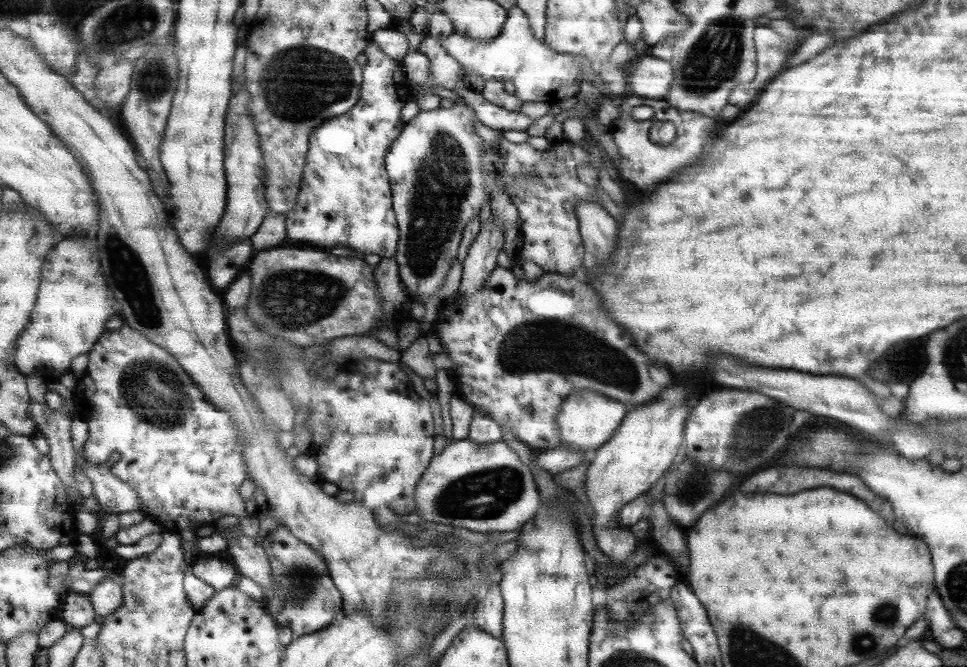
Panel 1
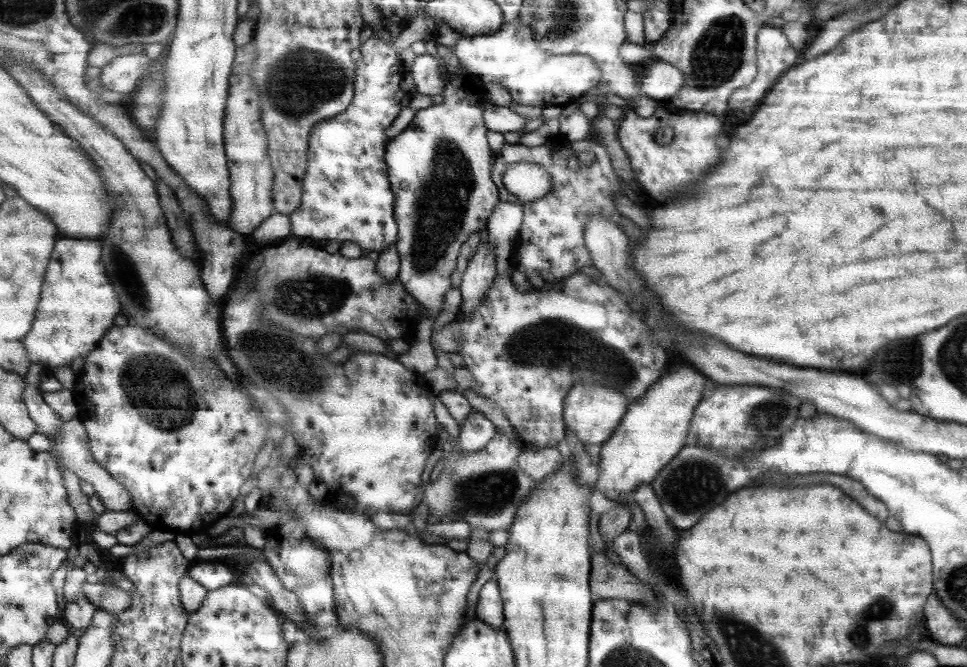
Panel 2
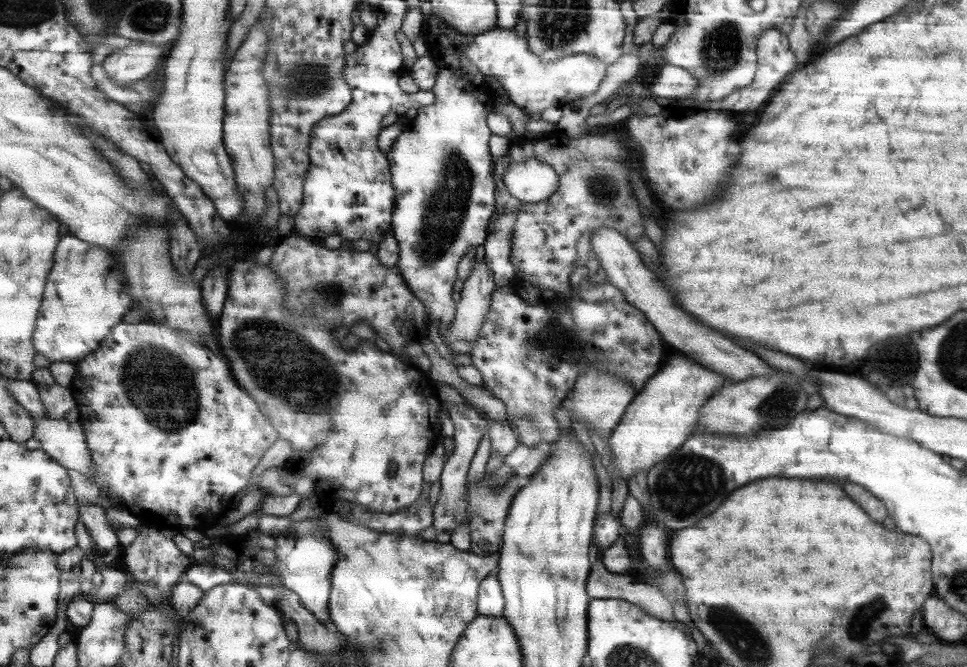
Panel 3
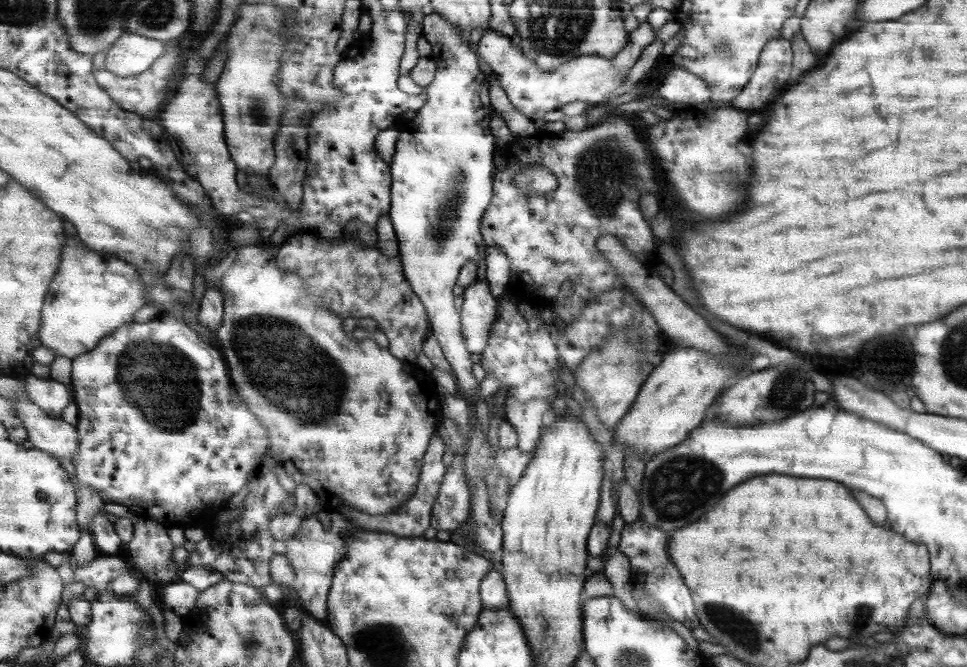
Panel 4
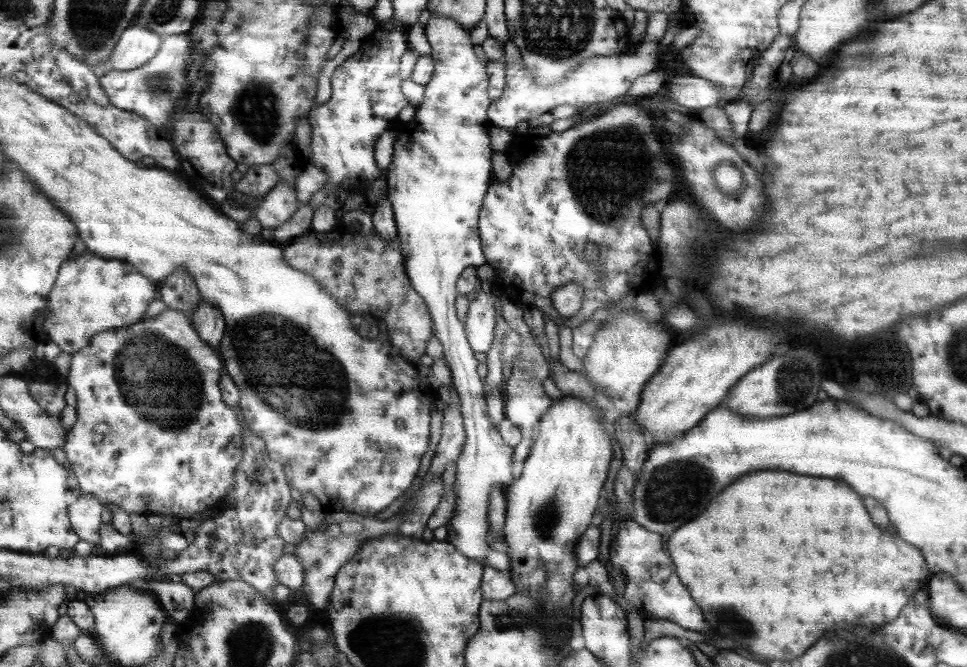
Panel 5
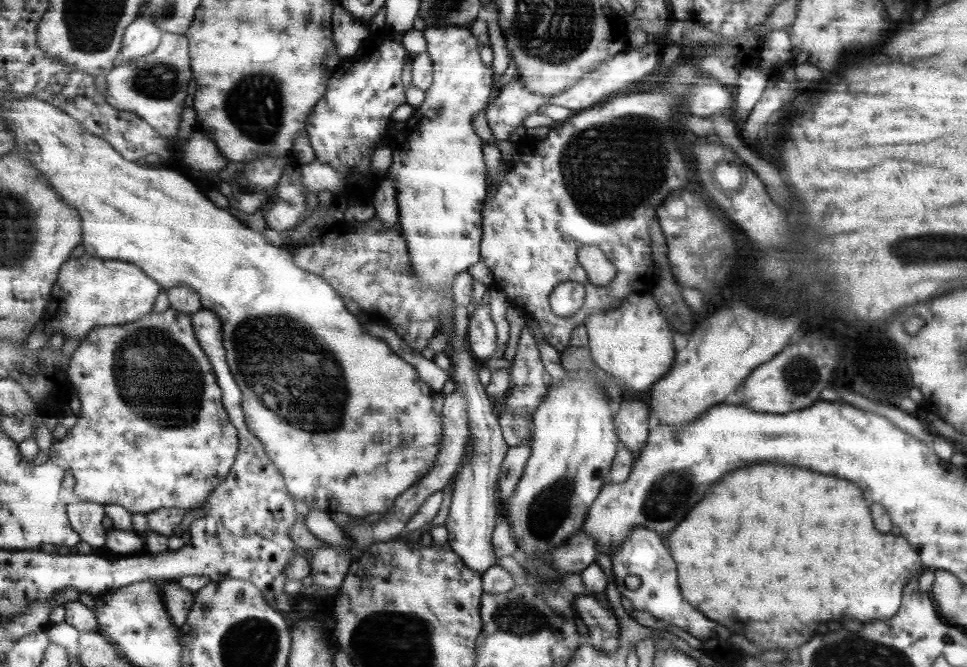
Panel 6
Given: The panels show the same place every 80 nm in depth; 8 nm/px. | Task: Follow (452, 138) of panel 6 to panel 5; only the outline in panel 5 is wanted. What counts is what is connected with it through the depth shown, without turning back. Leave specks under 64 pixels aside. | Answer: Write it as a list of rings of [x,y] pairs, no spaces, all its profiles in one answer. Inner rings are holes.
[[[431,16],[426,27],[426,36],[432,46],[432,57],[436,62],[436,69],[432,78],[432,81],[426,86],[426,93],[423,104],[418,106],[417,114],[411,122],[403,123],[407,128],[407,134],[409,134],[409,142],[413,146],[407,146],[403,150],[409,150],[409,152],[399,152],[395,151],[395,156],[392,165],[388,168],[388,192],[390,193],[391,202],[394,204],[395,218],[398,224],[398,234],[399,240],[403,250],[403,256],[406,258],[406,269],[407,274],[412,280],[415,290],[419,292],[419,295],[423,296],[423,299],[427,301],[430,306],[432,315],[434,316],[434,333],[444,346],[444,356],[446,358],[446,364],[451,370],[451,383],[458,390],[460,396],[460,402],[462,405],[462,413],[464,414],[467,442],[461,455],[461,458],[457,462],[456,471],[456,495],[457,495],[457,508],[454,514],[454,519],[450,520],[450,525],[448,527],[448,537],[446,538],[451,544],[457,547],[467,558],[470,558],[473,562],[480,562],[483,566],[487,566],[487,554],[489,550],[492,549],[490,545],[490,509],[492,492],[494,486],[498,484],[511,485],[514,480],[514,470],[513,470],[513,455],[514,447],[509,446],[500,431],[500,425],[494,421],[494,418],[490,415],[490,410],[488,407],[488,400],[485,392],[485,383],[481,380],[477,368],[479,368],[479,360],[475,358],[475,351],[471,346],[470,339],[467,336],[466,323],[459,320],[457,316],[457,308],[455,308],[455,300],[457,300],[458,293],[458,282],[461,275],[464,273],[466,268],[471,266],[478,267],[483,264],[487,264],[487,259],[485,259],[485,253],[483,249],[482,235],[480,232],[480,212],[483,208],[483,203],[486,200],[487,191],[494,182],[493,175],[493,152],[491,150],[491,133],[487,133],[490,130],[491,124],[488,116],[489,107],[492,105],[492,98],[489,94],[490,76],[487,72],[487,64],[481,62],[481,58],[477,56],[475,52],[475,46],[473,40],[471,40],[471,34],[469,30],[464,26],[461,26],[459,22],[451,18],[443,16]]]

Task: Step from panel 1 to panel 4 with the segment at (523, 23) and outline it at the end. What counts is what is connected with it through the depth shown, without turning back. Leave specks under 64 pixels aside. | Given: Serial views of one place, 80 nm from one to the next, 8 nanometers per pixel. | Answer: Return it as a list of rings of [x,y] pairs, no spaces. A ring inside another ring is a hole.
[[[487,30],[478,42],[477,54],[502,77],[503,88],[507,91],[513,108],[520,110],[531,120],[543,118],[551,110],[559,110],[565,104],[575,101],[600,105],[609,100],[617,88],[627,82],[627,75],[618,71],[614,59],[597,55],[580,56],[560,66],[553,72],[543,72],[542,68],[533,62],[520,45],[511,44],[511,39],[500,32]]]

